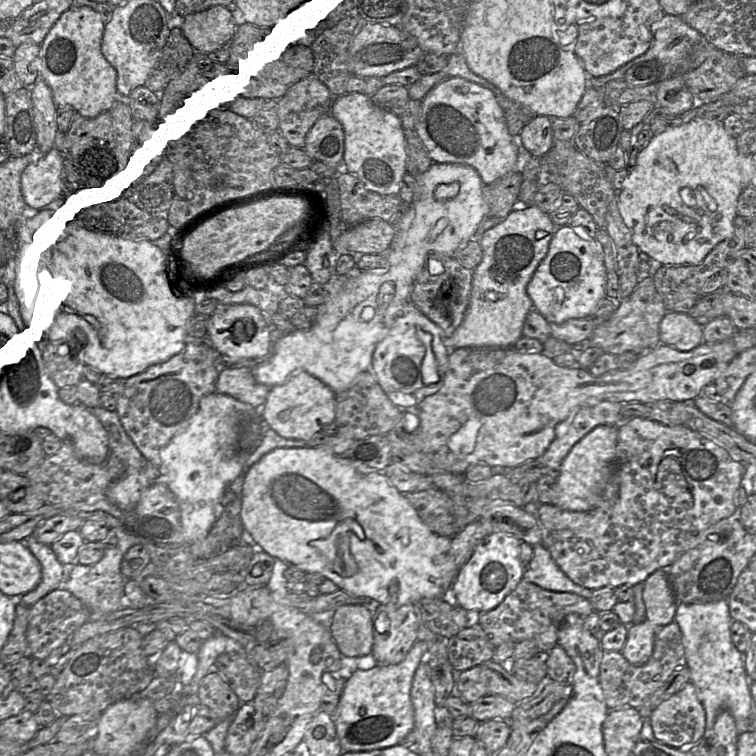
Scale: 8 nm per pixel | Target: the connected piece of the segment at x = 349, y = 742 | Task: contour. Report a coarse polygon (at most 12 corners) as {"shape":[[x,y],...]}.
{"shape":[[428,643],[347,680],[334,716],[343,751],[414,730],[411,690]]}

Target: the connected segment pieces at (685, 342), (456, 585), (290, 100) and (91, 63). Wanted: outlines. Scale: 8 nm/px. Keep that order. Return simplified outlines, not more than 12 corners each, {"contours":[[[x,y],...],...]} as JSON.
{"contours":[[[684,313],[660,322],[660,344],[681,352],[703,342],[703,326]],[[485,537],[451,598],[468,612],[498,607],[523,578],[521,540]],[[312,72],[277,100],[278,130],[304,149],[330,112],[327,86]],[[71,6],[40,44],[58,108],[94,118],[120,98],[105,25]]]}

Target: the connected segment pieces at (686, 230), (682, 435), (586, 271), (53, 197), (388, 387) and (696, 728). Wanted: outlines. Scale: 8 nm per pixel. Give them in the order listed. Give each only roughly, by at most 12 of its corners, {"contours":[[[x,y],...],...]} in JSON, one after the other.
{"contours":[[[722,122],[653,136],[617,193],[639,251],[732,237],[748,158]],[[618,427],[603,501],[534,510],[576,584],[643,582],[738,513],[746,464]],[[558,227],[526,292],[548,323],[606,296],[604,251]],[[55,147],[22,173],[25,202],[58,212],[67,172]],[[408,302],[370,371],[395,406],[442,387],[440,328]],[[689,681],[651,713],[656,741],[698,743],[705,710]]]}

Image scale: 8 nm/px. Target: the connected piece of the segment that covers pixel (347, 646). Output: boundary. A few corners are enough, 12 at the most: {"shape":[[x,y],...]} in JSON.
{"shape":[[334,611],[329,630],[342,656],[372,655],[373,612]]}

